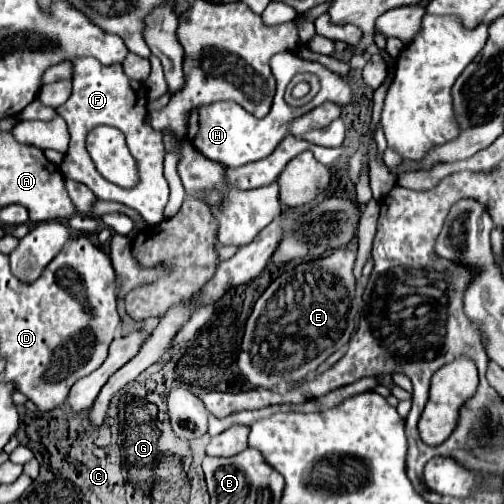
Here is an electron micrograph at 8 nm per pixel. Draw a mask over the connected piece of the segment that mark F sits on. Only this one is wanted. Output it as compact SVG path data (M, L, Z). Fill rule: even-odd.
M84 56L84 58L72 60L72 70L74 70L72 72L72 94L62 106L54 108L56 114L60 114L66 120L68 130L70 130L69 148L65 154L66 158L62 162L64 176L86 184L100 200L120 202L120 204L136 210L148 224L160 224L164 220L164 208L170 198L170 188L164 178L166 150L164 150L162 134L152 130L146 124L146 102L138 100L136 92L130 86L128 76L122 70L122 64L104 66L96 58ZM100 124L120 128L120 132L126 136L130 154L134 156L134 160L138 164L138 184L136 186L132 186L132 188L114 186L112 182L102 178L96 168L92 168L92 158L84 144L86 144L88 132Z

